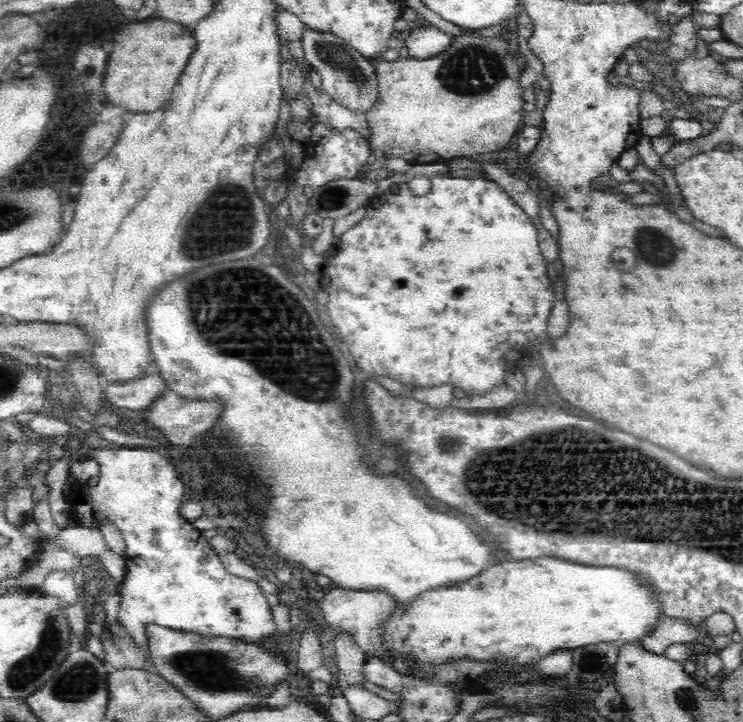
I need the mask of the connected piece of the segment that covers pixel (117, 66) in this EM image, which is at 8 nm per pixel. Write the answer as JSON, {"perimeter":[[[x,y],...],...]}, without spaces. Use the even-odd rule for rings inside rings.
{"perimeter":[[[150,18],[130,23],[114,34],[113,50],[107,66],[107,92],[112,104],[126,106],[132,112],[152,112],[172,101],[179,76],[198,50],[195,33],[172,20]]]}

